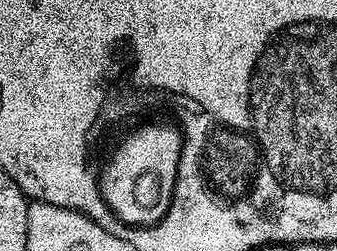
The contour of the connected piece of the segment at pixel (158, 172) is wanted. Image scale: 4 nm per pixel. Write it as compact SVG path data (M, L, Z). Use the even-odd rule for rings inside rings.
M153 124L143 132L133 130L115 147L103 174L99 176L101 196L110 211L125 224L130 227L152 227L165 216L169 208L185 146L173 131ZM140 182L143 188L135 188Z

